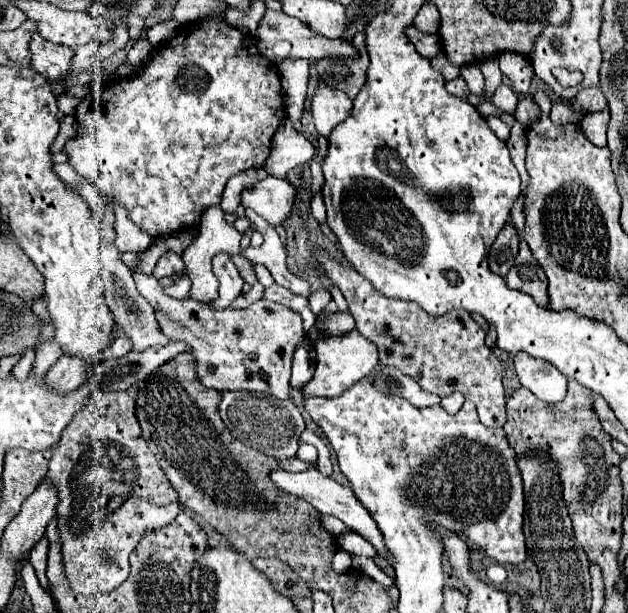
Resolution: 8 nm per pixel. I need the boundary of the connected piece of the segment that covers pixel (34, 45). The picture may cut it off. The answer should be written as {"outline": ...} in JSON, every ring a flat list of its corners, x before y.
{"outline":[[35,33,35,39,31,39,29,65,51,81,67,79,73,73,73,65,71,65,73,57,75,57,73,49,47,43,47,39,43,39,39,33]]}

